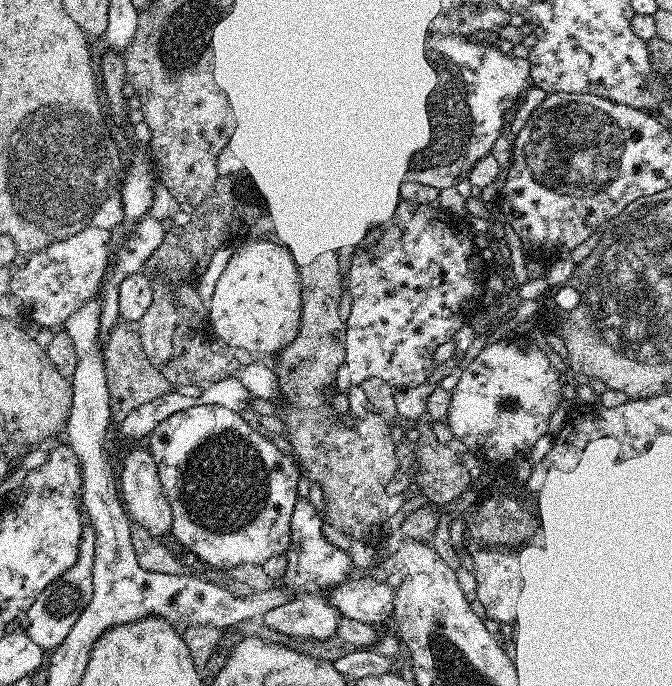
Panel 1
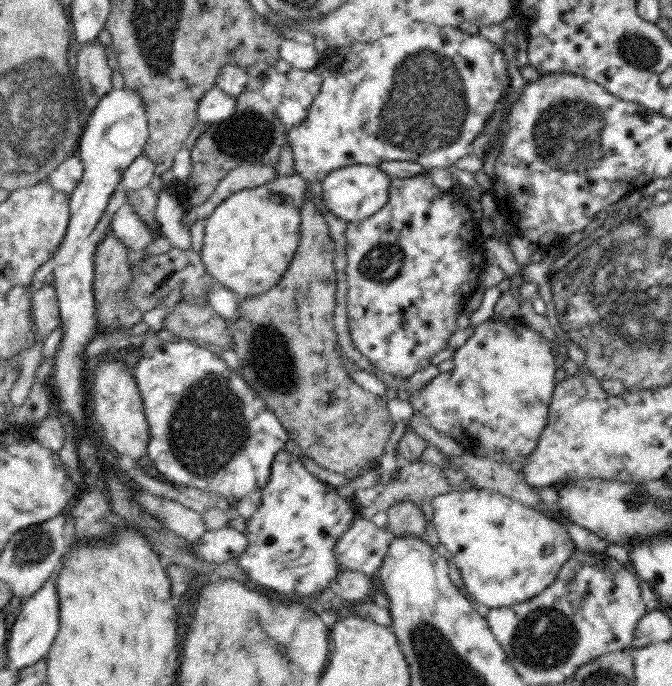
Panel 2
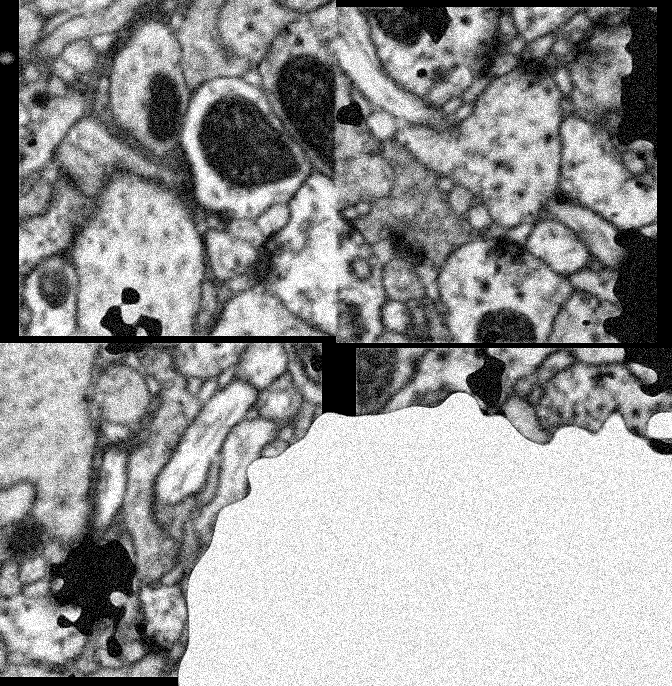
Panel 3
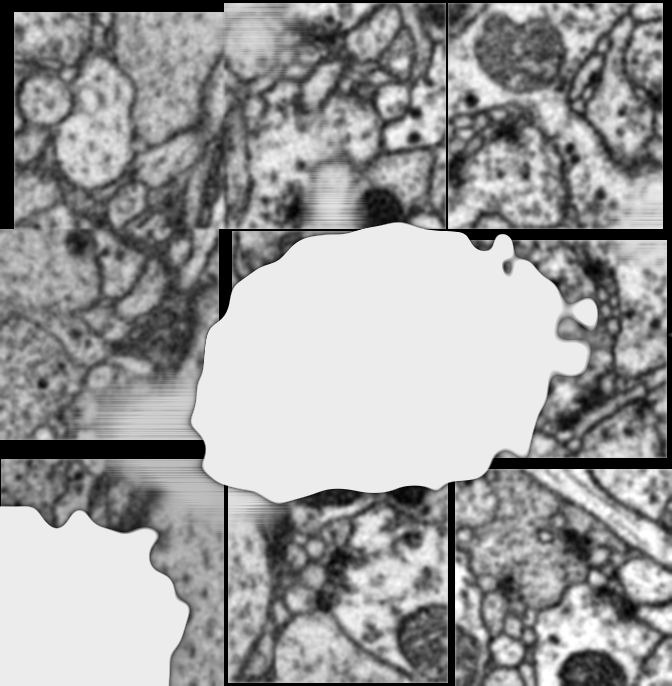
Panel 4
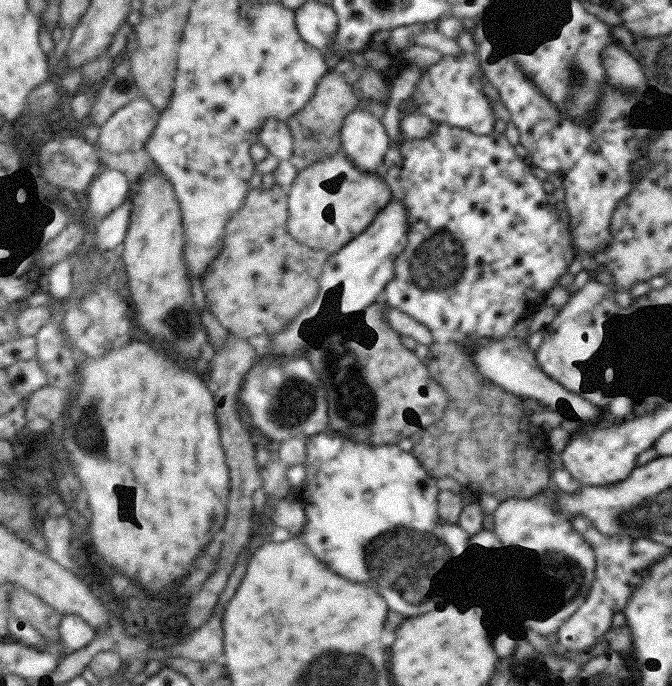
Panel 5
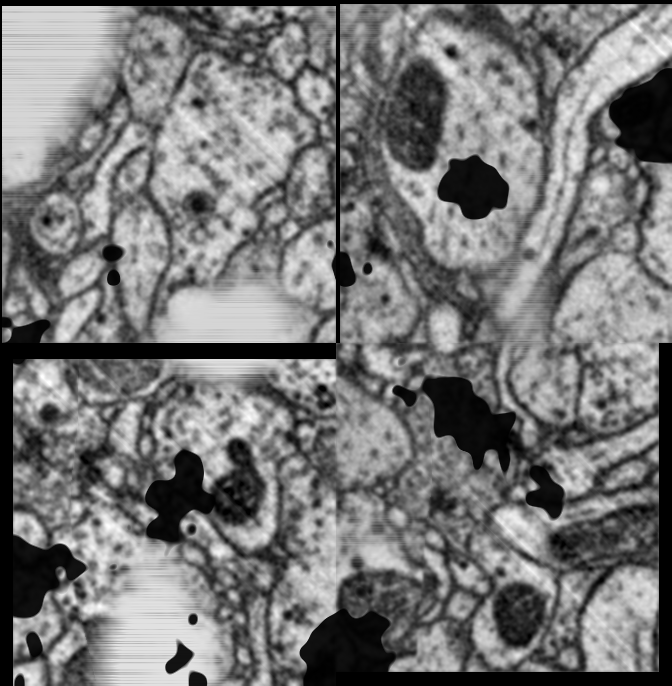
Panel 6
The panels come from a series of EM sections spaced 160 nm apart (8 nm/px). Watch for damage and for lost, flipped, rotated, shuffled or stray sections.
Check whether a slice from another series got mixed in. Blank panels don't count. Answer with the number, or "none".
none

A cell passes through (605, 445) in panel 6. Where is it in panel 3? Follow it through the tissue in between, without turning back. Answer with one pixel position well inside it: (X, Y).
(561, 247)

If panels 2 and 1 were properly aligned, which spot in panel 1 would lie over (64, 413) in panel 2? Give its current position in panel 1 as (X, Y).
(81, 472)

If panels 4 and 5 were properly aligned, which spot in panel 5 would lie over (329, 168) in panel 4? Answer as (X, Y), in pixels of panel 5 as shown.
(259, 96)

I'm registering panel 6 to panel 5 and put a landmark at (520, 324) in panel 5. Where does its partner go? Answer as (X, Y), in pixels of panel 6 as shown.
(491, 346)

